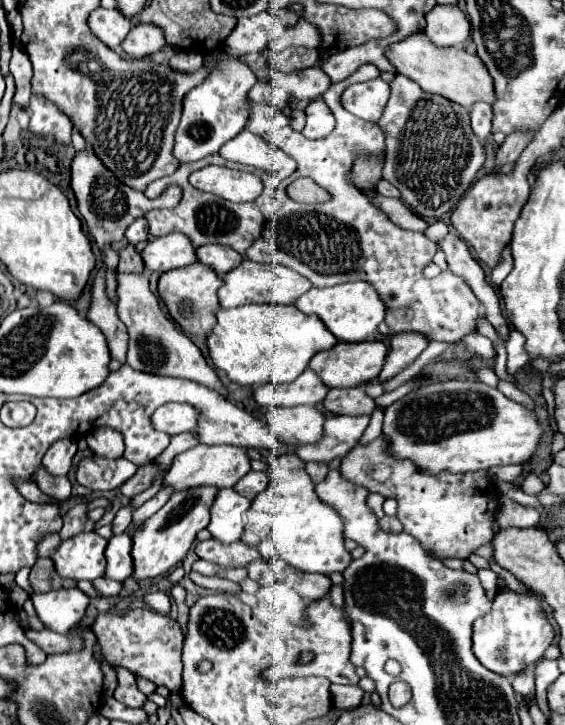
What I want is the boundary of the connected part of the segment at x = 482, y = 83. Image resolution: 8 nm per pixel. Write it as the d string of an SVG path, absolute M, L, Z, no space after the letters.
M424 32L412 34L406 40L392 44L386 50L386 58L398 68L400 74L412 78L424 92L440 94L464 108L472 108L476 102L486 102L494 106L496 94L492 76L488 74L484 62L464 48L438 48L432 42L428 42L428 36Z

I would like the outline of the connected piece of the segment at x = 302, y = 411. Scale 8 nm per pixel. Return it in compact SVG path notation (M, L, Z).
M272 406L266 412L266 422L278 440L286 444L306 444L322 438L324 414L314 406Z

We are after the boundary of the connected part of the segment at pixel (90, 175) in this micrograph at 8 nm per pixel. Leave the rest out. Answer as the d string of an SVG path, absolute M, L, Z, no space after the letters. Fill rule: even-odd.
M86 146L86 150L78 152L72 158L70 178L72 178L70 186L72 186L72 190L76 194L76 200L78 200L78 210L80 210L82 218L86 220L88 232L96 240L100 252L104 252L106 246L112 246L114 242L120 242L126 228L136 218L142 218L148 210L152 210L152 208L172 208L182 198L182 192L178 190L178 186L168 186L158 198L148 200L142 192L136 192L136 190L124 186L106 166L102 166L100 158L96 158L96 154L90 146Z

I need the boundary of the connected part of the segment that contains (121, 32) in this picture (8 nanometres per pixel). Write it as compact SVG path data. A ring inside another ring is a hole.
M96 8L90 14L88 24L90 24L90 30L102 42L106 42L106 46L112 50L122 44L122 40L126 38L126 34L132 28L130 20L124 18L124 14L120 14L118 10L106 10L106 8Z

